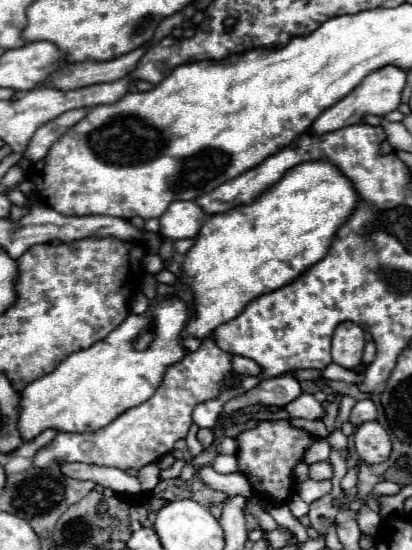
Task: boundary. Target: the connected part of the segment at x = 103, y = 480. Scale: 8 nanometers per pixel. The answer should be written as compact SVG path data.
M60 463L60 471L72 479L88 479L102 487L112 489L118 495L136 495L140 493L140 483L136 477L112 467L98 467L86 463Z

